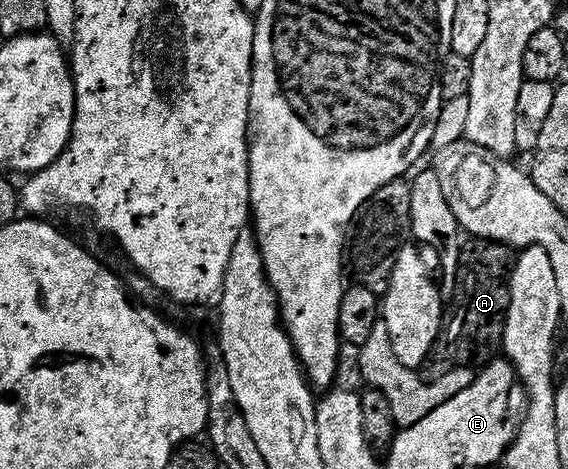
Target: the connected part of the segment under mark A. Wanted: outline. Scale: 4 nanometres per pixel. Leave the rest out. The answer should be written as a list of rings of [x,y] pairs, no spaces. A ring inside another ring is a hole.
[[[473,238],[462,245],[459,268],[455,271],[457,283],[453,286],[453,303],[450,306],[448,303],[441,331],[433,345],[432,361],[449,370],[456,366],[477,368],[494,353],[492,350],[496,346],[498,349],[502,345],[511,304],[509,281],[514,258],[514,251],[506,243],[495,242],[492,238]]]

